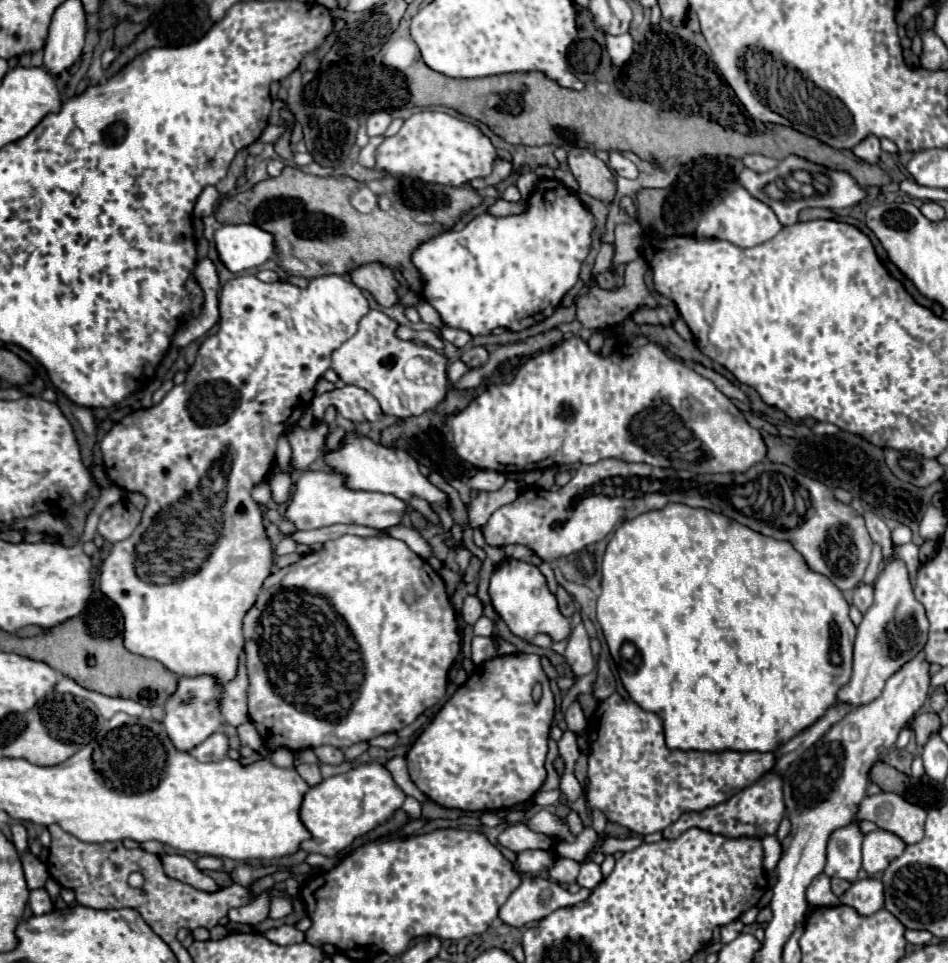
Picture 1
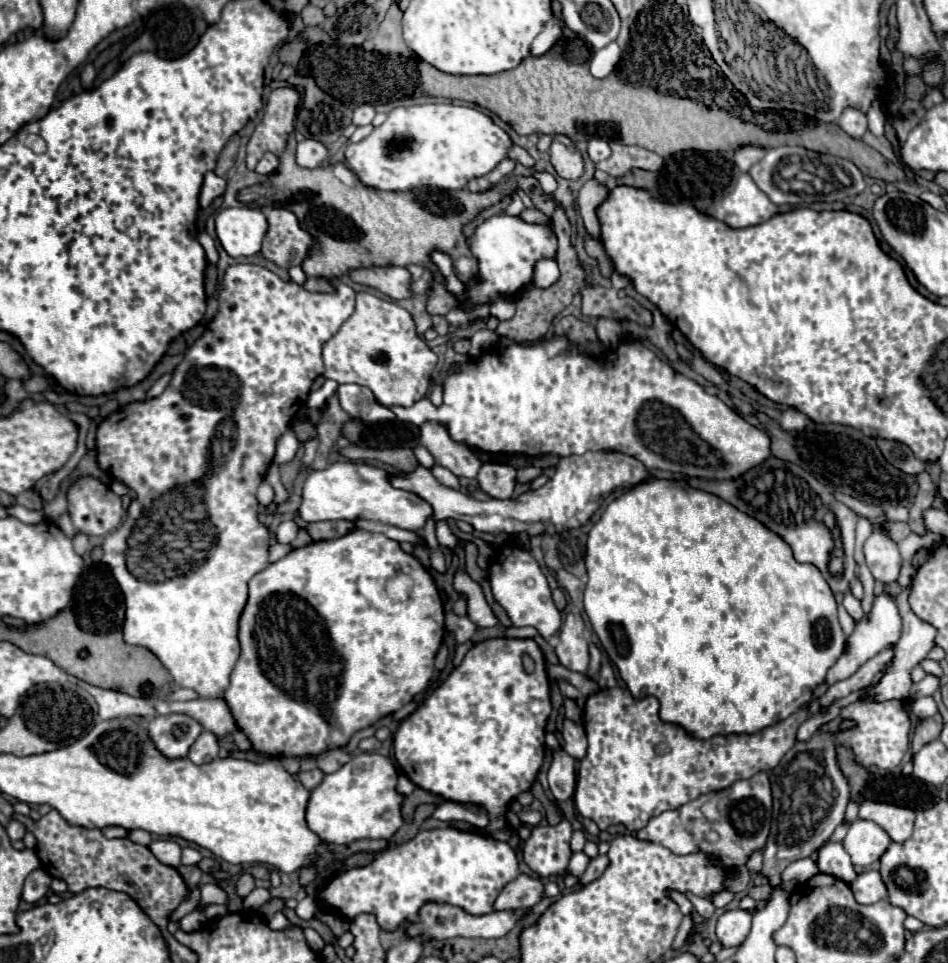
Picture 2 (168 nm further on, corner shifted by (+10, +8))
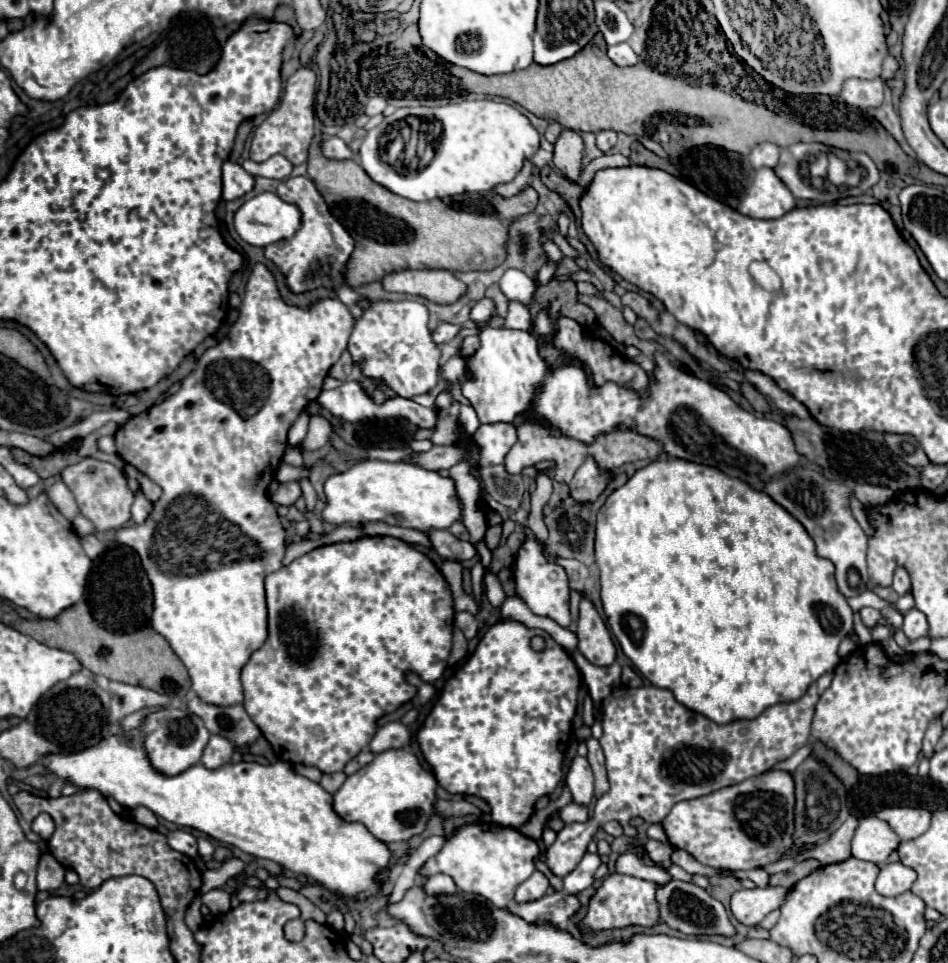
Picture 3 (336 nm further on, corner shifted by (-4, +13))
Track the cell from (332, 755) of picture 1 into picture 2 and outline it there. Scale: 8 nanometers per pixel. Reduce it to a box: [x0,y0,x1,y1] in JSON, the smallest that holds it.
[316,748,352,774]

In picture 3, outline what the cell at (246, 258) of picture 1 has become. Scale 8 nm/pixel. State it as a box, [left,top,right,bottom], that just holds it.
[234,193,300,247]

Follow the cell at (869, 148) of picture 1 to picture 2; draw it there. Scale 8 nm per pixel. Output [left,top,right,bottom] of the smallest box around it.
[838,108,868,138]

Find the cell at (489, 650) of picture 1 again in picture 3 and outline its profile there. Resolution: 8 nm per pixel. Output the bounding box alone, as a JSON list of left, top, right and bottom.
[454,611,478,640]

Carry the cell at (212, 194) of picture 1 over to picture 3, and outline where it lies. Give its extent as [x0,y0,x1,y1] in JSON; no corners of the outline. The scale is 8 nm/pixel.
[222,161,254,201]

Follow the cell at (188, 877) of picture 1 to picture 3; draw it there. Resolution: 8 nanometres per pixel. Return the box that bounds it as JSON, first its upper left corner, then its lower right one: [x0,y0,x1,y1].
[168,831,196,857]

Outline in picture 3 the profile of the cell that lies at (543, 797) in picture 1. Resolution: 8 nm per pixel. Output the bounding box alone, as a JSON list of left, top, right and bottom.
[560,803,588,823]

